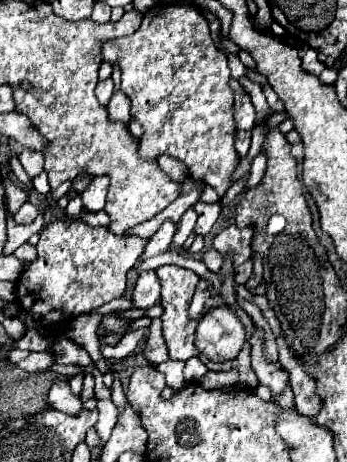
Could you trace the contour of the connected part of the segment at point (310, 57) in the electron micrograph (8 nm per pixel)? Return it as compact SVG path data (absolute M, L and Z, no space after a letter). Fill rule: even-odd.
M307 47L307 51L305 51L305 57L303 57L303 69L309 71L309 73L317 73L317 75L325 69L325 65L319 63L319 59L317 59L317 51L311 49L311 47Z

